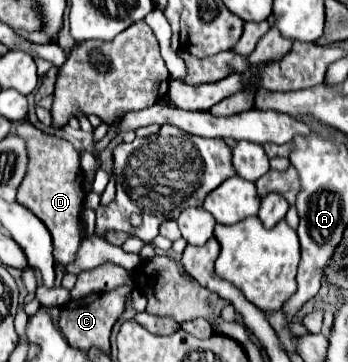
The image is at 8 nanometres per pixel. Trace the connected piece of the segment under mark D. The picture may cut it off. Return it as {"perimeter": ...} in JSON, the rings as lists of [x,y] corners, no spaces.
{"perimeter":[[[29,121],[17,125],[17,135],[27,139],[27,149],[29,149],[29,171],[19,187],[17,201],[23,203],[23,207],[27,207],[31,213],[35,213],[49,229],[55,247],[53,251],[55,263],[69,265],[75,261],[77,251],[85,239],[81,211],[87,193],[83,187],[79,151],[67,139],[43,133],[37,127],[33,127]]]}

